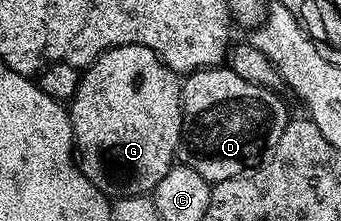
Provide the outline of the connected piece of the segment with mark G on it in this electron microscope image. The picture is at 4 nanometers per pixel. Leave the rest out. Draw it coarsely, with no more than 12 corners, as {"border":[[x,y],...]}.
{"border":[[109,49],[67,108],[96,189],[153,189],[181,143],[181,81]]}

